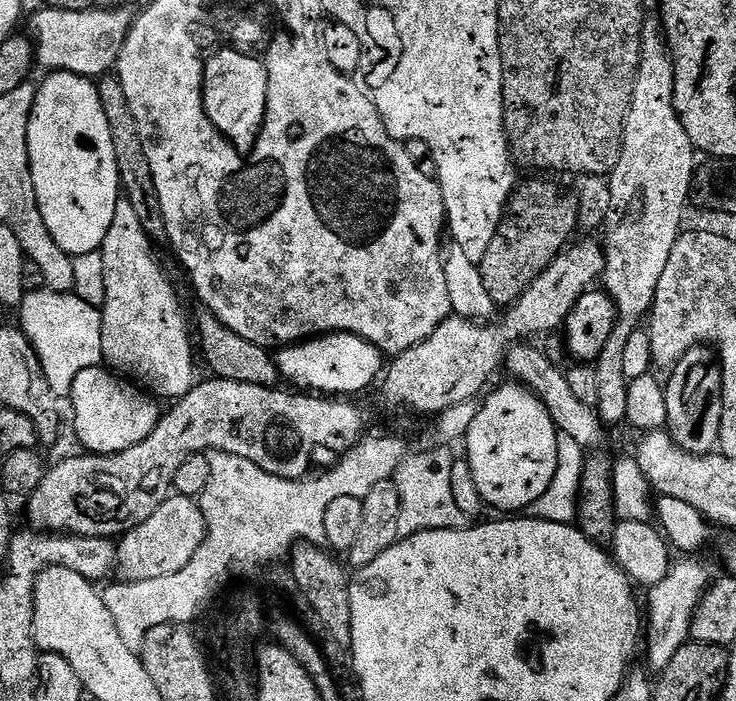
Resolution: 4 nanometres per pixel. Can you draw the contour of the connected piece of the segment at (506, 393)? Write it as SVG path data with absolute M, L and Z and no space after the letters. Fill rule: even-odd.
M507 382L501 388L496 388L492 392L492 396L485 395L478 414L474 418L474 422L470 422L470 430L466 437L466 445L468 444L468 453L466 453L466 459L470 470L474 474L474 483L478 486L478 494L482 494L485 505L489 509L497 508L497 513L500 514L520 514L523 510L531 509L534 502L538 502L538 498L542 498L542 494L546 494L546 490L550 490L550 482L554 482L554 474L558 470L560 465L560 459L558 458L558 438L560 433L556 431L556 423L550 418L550 414L542 406L542 402L537 396L532 394L530 389L525 388L523 384L519 382Z

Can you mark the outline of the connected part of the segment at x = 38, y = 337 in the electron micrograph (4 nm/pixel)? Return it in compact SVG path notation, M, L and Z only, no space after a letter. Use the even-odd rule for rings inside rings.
M41 288L39 292L25 295L18 309L19 327L24 329L28 341L34 346L42 368L46 374L46 382L50 382L50 390L58 398L71 397L74 378L82 374L82 370L101 367L102 354L102 312L90 306L90 302L82 302L72 292L52 292Z

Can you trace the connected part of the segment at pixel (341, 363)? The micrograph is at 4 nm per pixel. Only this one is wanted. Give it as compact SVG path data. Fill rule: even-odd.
M330 332L327 334L313 335L310 340L301 340L298 344L290 344L281 347L275 353L274 359L281 377L289 380L289 385L300 390L307 390L312 394L352 394L348 392L360 392L363 388L368 388L377 380L382 372L380 360L382 353L370 342L366 342L360 336L355 336L349 332Z

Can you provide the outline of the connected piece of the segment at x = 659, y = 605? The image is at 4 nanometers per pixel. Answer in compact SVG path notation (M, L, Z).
M680 558L673 563L671 570L662 582L647 589L646 600L646 640L648 636L648 664L653 673L659 674L670 666L674 654L682 650L682 646L689 643L692 635L692 619L696 607L708 591L714 580L712 568L696 558Z

